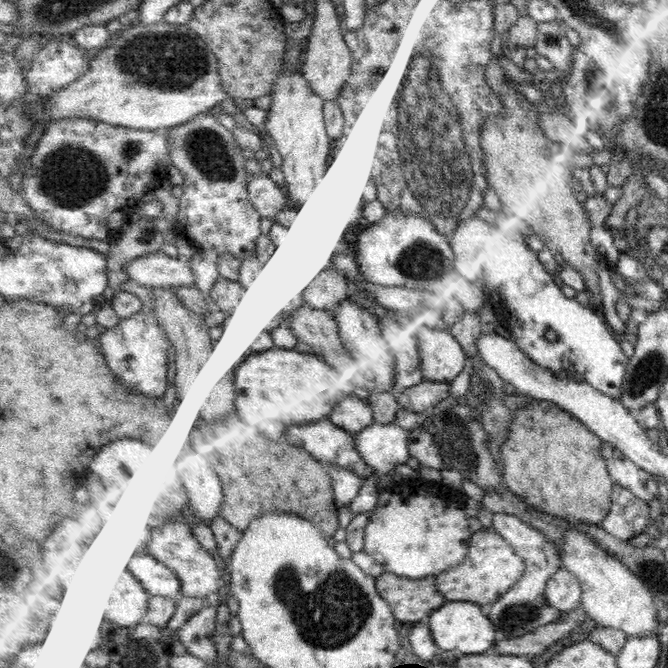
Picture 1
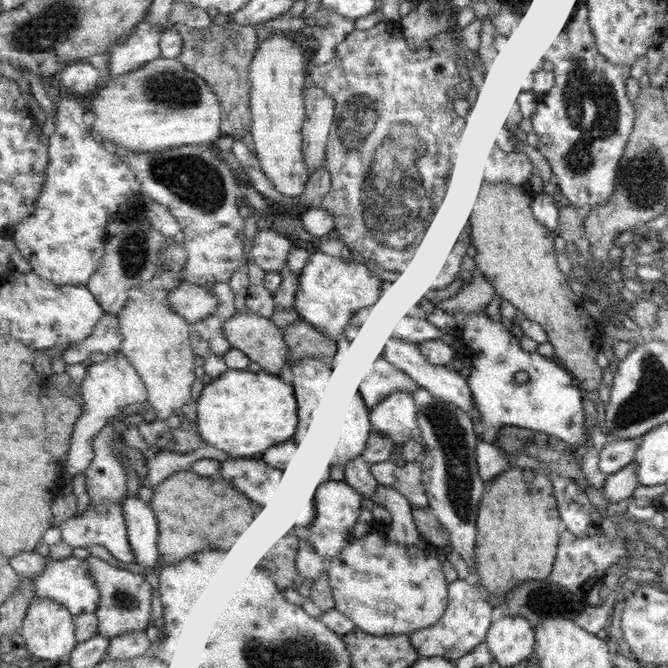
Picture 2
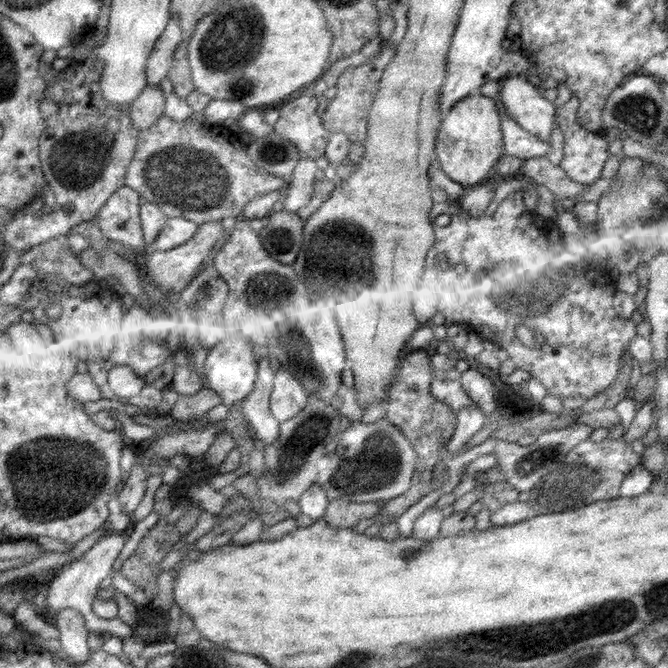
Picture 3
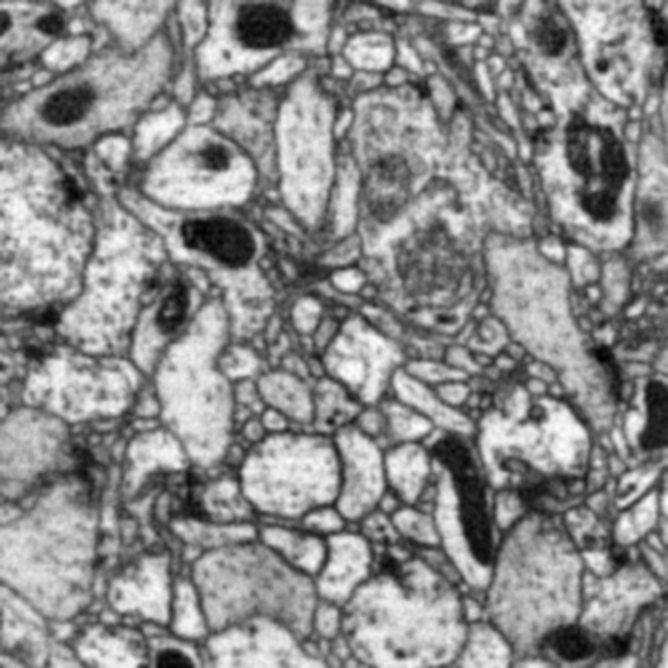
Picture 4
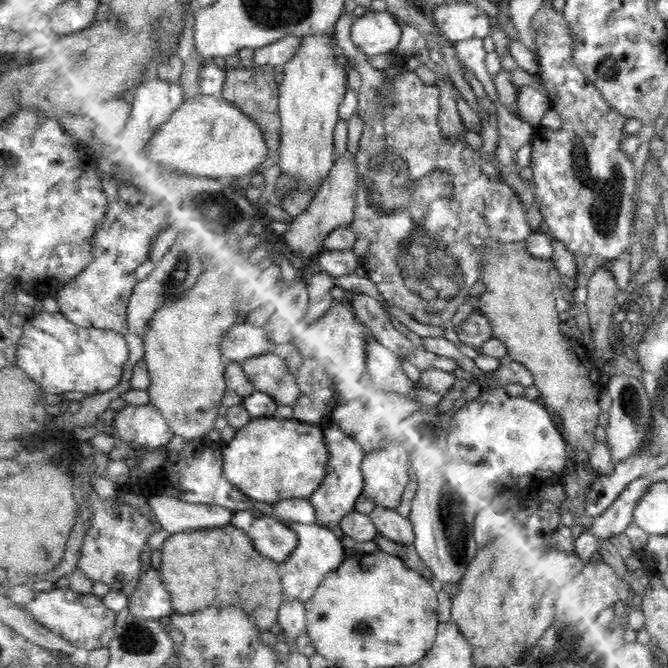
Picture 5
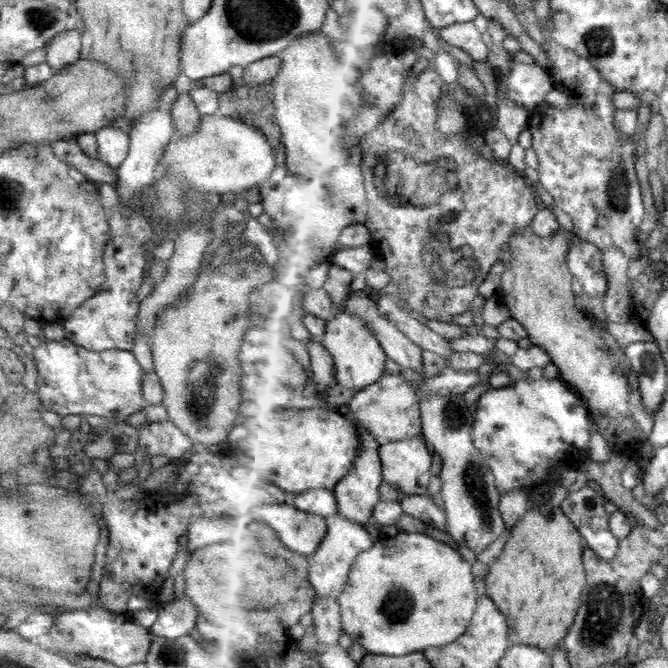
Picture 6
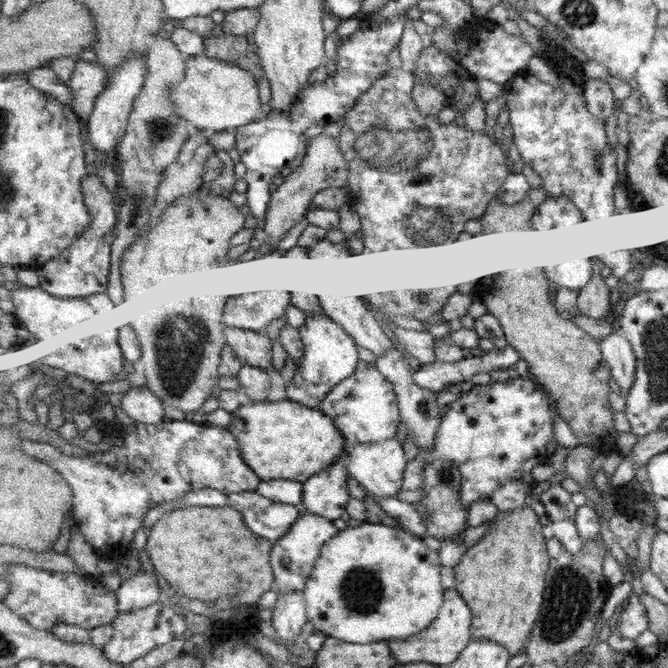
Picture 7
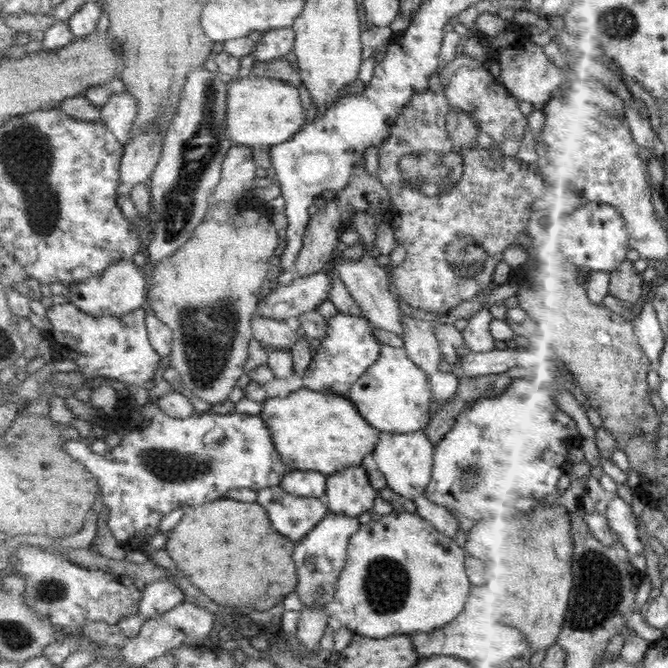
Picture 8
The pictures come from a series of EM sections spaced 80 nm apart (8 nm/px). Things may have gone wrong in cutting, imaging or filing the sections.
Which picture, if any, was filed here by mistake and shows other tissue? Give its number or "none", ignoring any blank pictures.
3

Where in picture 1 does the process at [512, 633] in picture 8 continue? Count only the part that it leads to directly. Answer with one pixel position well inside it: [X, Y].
[564, 592]

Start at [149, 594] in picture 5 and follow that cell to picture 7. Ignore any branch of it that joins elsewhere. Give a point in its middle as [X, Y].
[141, 591]

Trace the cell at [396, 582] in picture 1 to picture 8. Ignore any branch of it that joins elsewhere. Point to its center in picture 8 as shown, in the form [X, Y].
[368, 662]

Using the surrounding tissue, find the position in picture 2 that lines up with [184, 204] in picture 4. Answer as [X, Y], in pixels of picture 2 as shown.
[152, 138]

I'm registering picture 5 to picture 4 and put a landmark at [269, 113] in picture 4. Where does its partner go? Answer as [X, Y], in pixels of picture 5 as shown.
[274, 89]

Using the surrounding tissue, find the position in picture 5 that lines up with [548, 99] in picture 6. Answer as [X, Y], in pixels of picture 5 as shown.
[549, 123]

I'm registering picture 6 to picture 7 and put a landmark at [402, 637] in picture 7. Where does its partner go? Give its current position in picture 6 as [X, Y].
[437, 645]

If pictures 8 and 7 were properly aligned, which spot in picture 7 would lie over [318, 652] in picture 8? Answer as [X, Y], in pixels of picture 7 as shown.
[292, 652]

